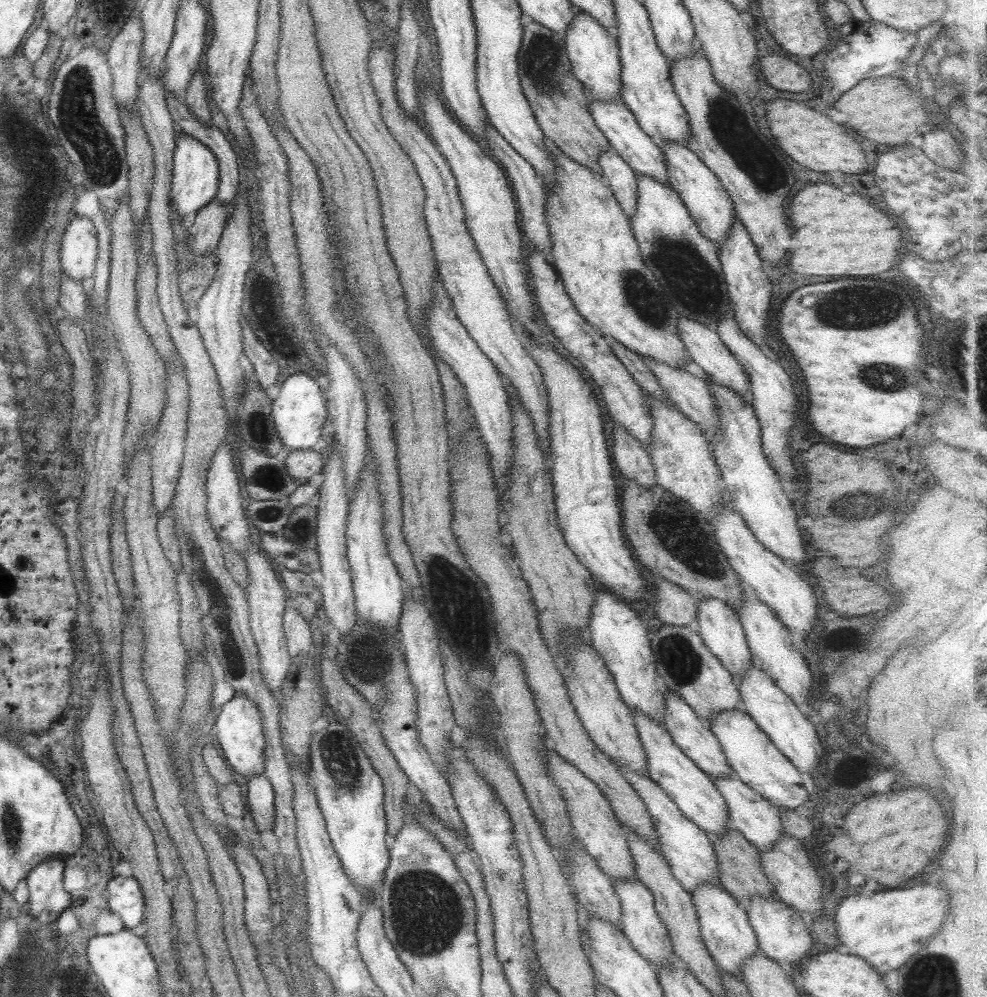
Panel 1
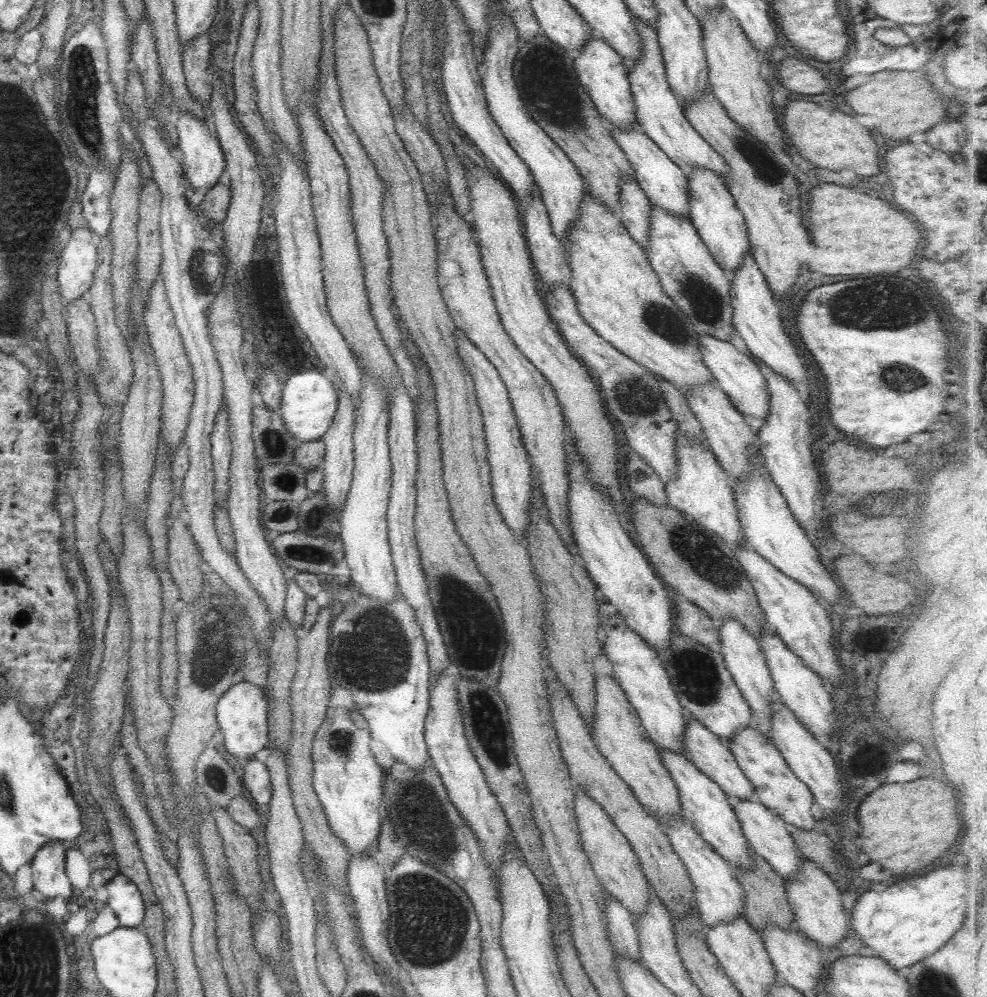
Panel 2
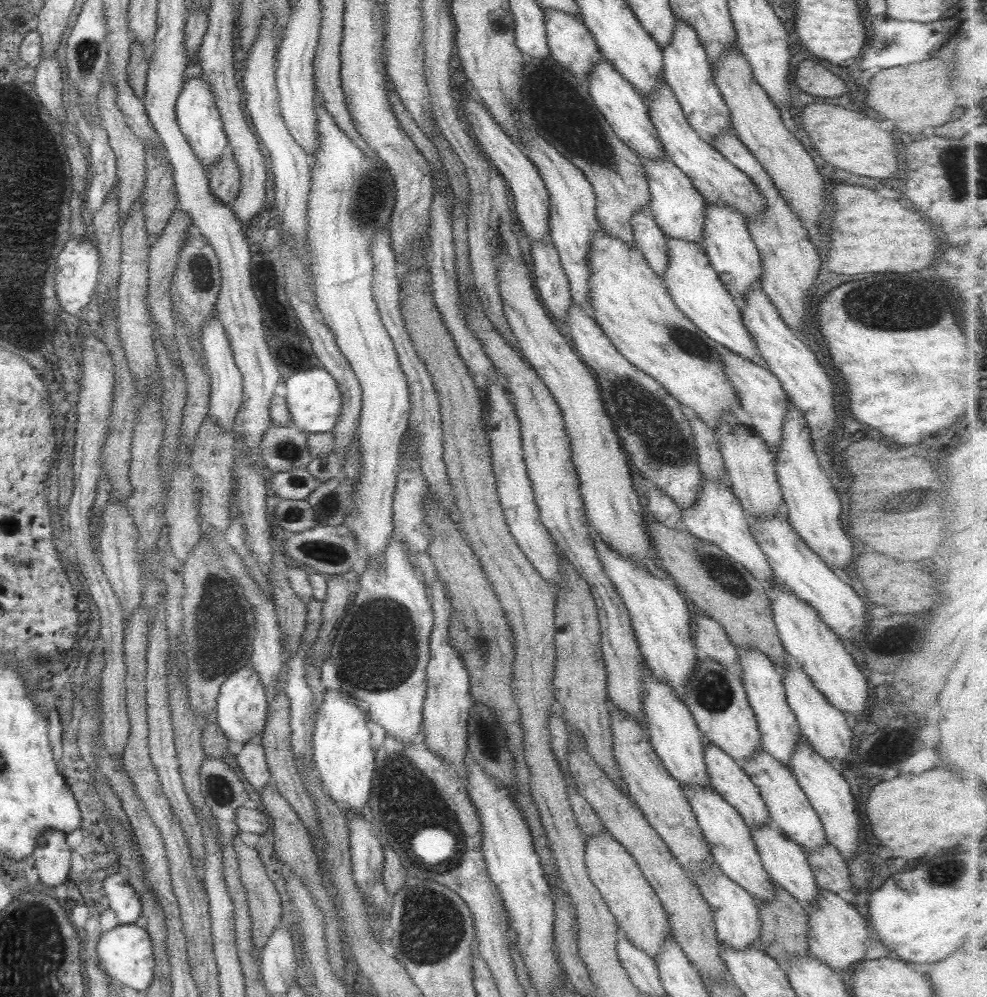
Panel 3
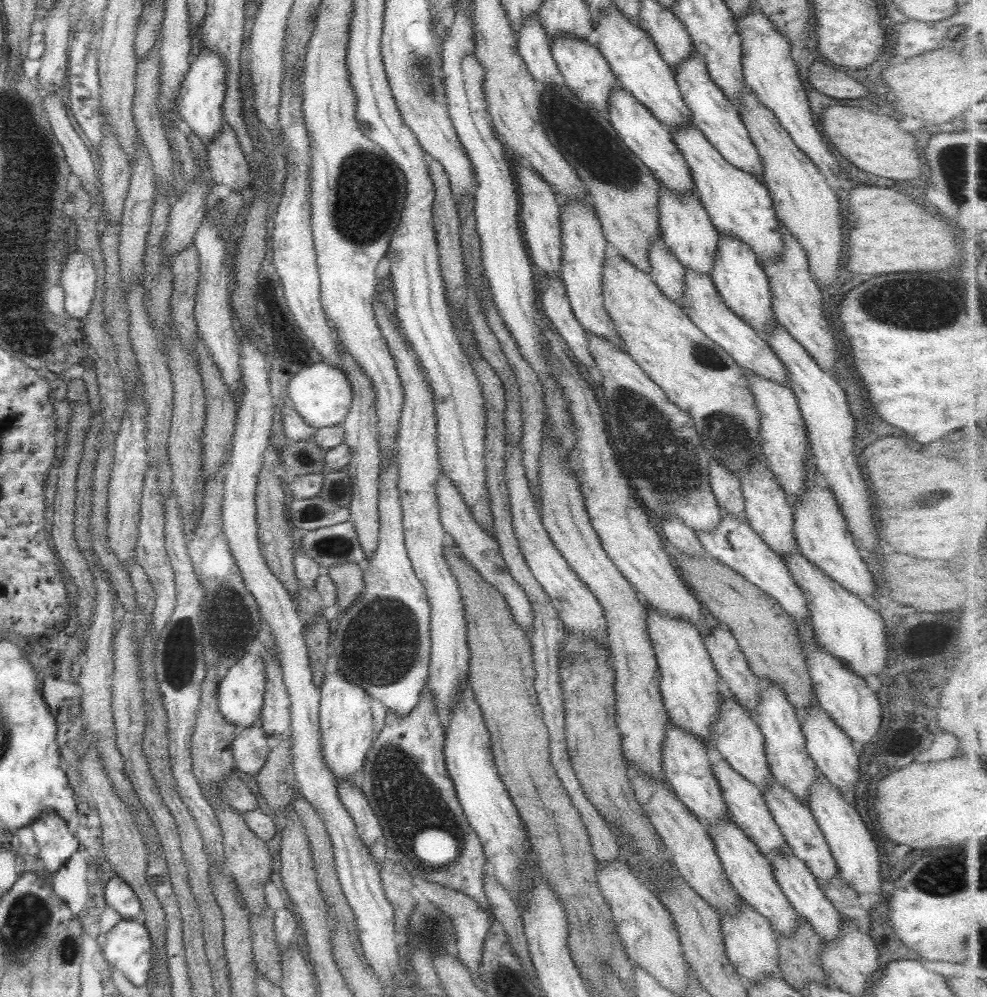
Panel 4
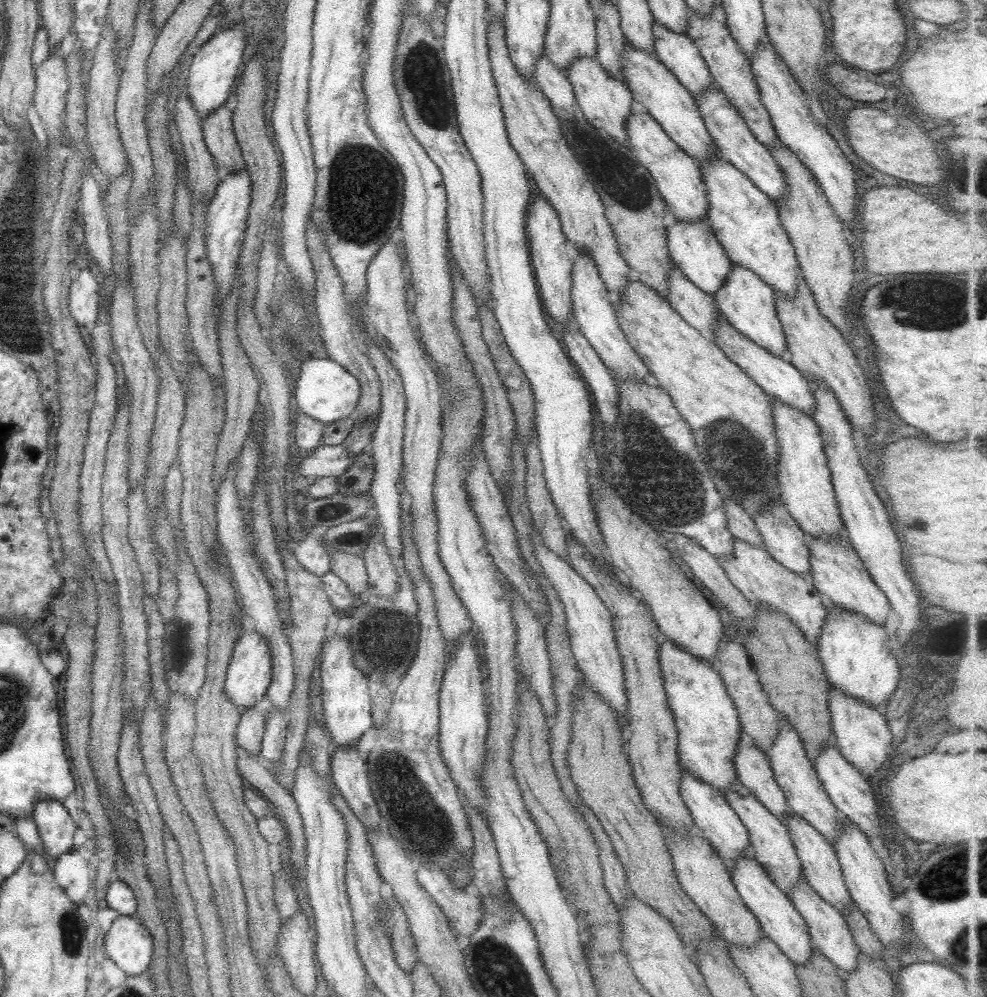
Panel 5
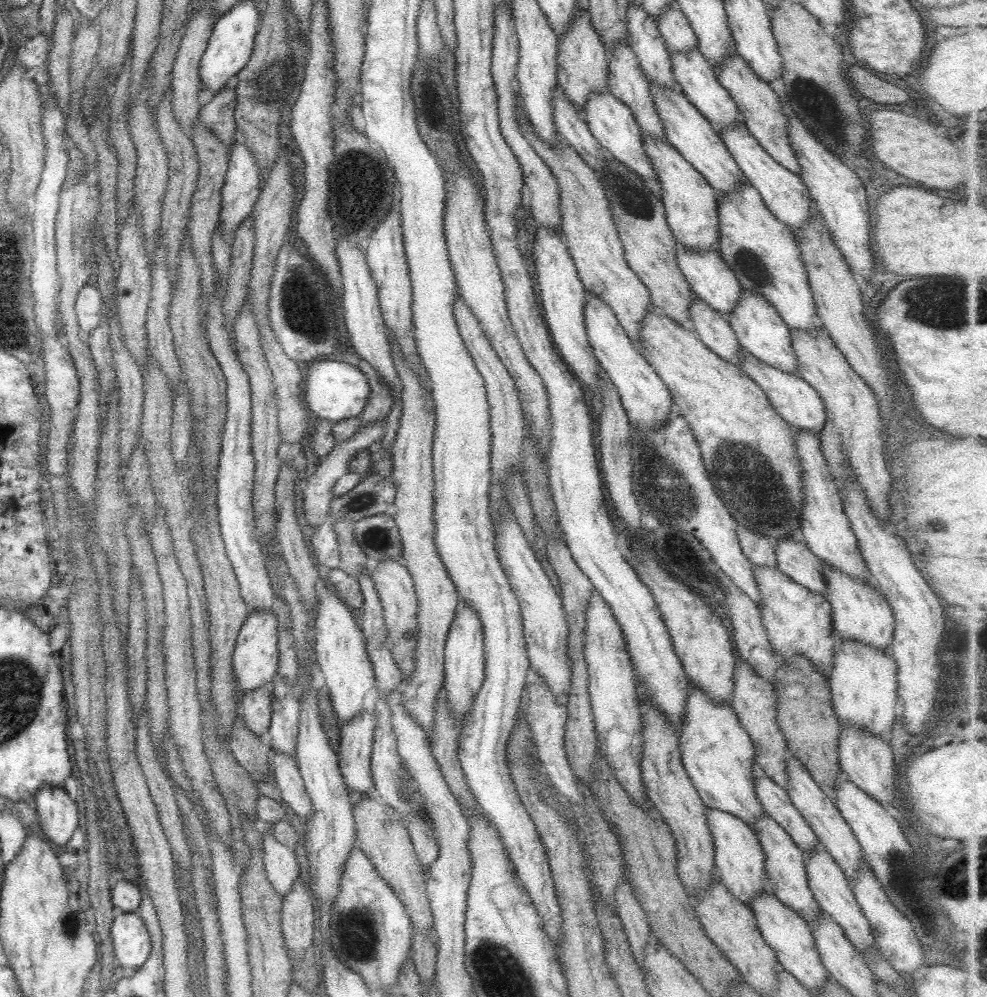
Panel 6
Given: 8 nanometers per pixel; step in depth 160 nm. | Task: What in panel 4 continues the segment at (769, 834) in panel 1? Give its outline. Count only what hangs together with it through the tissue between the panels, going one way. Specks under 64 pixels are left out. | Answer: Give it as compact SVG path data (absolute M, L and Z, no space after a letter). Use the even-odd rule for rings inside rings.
M787 850L783 852L783 855L777 855L775 859L769 861L777 887L779 887L787 903L793 908L797 916L801 916L809 924L809 928L818 937L821 937L822 942L837 940L837 934L841 930L842 917L835 911L829 900L825 898L819 882L815 880L811 871L805 866L805 863L795 858Z

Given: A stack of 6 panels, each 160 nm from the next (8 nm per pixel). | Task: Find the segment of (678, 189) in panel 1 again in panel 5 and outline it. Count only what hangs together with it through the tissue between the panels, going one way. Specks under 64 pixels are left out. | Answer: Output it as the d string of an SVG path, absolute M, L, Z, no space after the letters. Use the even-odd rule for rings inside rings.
M731 265L724 283L712 297L718 313L735 331L772 355L781 356L781 351L786 348L785 335L775 312L774 290L768 284L745 267Z

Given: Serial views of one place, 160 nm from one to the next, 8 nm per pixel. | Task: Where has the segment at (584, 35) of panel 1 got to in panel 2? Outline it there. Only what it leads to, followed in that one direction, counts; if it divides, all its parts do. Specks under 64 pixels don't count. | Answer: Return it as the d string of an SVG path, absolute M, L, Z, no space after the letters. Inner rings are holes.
M591 36L572 60L572 68L577 83L587 93L598 115L608 126L630 129L636 126L629 78L624 60L604 40Z

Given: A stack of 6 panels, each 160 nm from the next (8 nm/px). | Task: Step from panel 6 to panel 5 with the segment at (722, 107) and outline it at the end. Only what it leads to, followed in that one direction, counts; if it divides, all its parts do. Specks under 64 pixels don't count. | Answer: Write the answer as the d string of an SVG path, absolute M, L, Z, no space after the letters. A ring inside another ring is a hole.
M652 22L653 48L656 59L673 74L693 96L713 87L709 70L695 43L687 36L667 30Z

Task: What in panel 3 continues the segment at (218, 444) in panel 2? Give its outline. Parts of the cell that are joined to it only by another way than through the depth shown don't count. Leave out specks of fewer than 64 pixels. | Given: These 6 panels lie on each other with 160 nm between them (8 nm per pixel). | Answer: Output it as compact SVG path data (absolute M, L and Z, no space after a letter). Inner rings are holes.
M216 315L210 320L206 320L200 330L200 347L202 348L202 360L204 368L207 372L208 386L210 391L208 394L208 412L206 414L211 421L215 421L215 425L221 431L231 432L235 414L239 409L240 400L242 397L242 380L238 368L235 366L232 359L227 337L223 327L218 322Z

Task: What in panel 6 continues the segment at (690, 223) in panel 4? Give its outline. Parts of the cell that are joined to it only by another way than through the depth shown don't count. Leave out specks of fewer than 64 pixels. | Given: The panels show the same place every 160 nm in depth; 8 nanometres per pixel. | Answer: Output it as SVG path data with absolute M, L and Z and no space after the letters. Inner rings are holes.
M677 244L676 263L685 282L688 282L690 292L713 310L728 316L736 300L739 299L741 286L733 271L720 257L718 250L709 247L704 251L690 251L687 247Z

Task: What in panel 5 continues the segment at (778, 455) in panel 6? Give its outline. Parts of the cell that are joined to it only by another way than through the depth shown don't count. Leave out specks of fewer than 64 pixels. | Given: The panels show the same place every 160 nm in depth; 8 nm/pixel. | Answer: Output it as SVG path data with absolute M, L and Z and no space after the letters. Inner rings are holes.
M627 279L624 284L624 291L620 294L618 303L614 303L614 308L616 309L617 324L624 334L625 340L647 367L647 372L656 380L656 385L669 395L679 417L689 426L691 433L693 433L695 448L701 454L701 458L705 466L707 466L709 477L715 489L722 497L732 498L735 502L741 504L742 509L753 518L757 511L760 511L769 501L778 499L779 496L776 467L777 438L775 438L775 427L773 427L773 406L770 397L745 374L745 371L742 371L733 361L730 361L714 341L703 338L700 332L697 332L695 328L681 320L681 317L671 308L668 301L662 299L652 288L646 287L642 282Z

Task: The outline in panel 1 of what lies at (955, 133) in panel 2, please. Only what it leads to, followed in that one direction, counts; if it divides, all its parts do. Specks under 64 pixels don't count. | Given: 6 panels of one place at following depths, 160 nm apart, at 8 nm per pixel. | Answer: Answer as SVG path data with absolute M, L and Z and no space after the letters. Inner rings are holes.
M932 127L922 134L921 152L943 170L957 170L964 163L964 151L949 129Z

